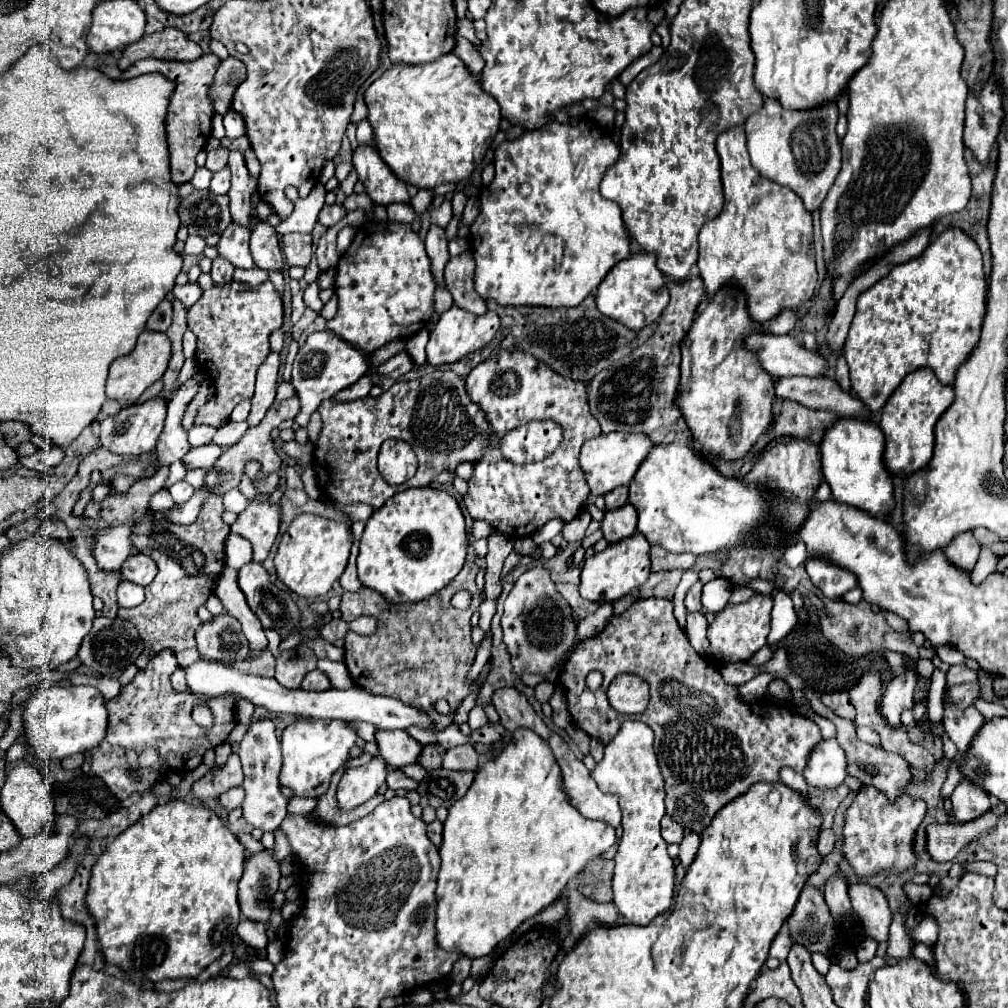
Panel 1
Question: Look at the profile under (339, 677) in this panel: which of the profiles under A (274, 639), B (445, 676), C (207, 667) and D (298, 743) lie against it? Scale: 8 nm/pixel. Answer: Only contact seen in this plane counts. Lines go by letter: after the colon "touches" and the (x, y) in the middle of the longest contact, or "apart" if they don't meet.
A: apart
B: touches (350, 673)
C: touches (344, 689)
D: apart

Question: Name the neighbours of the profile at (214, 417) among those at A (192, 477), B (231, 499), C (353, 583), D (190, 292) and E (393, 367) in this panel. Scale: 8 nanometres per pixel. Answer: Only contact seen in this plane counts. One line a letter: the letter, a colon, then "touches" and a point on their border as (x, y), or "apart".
A: apart
B: apart
C: apart
D: touches (197, 300)
E: apart

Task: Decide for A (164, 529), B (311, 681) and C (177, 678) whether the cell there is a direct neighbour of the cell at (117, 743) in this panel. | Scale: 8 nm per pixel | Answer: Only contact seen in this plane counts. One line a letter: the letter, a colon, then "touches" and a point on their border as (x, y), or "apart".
A: touches (172, 650)
B: apart
C: touches (172, 685)

